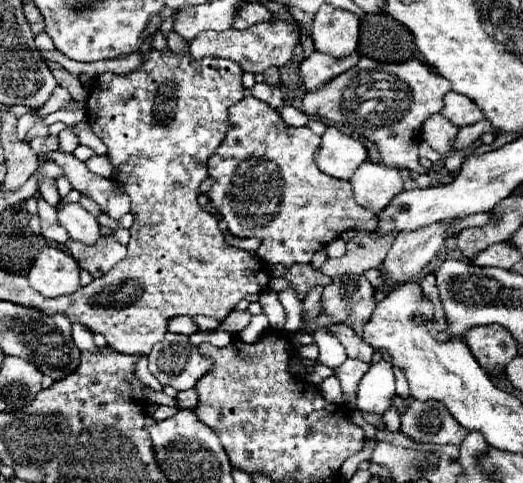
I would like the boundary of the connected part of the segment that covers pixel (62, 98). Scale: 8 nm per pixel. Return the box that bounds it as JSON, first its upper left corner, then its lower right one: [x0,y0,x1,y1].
[39,87,73,115]

